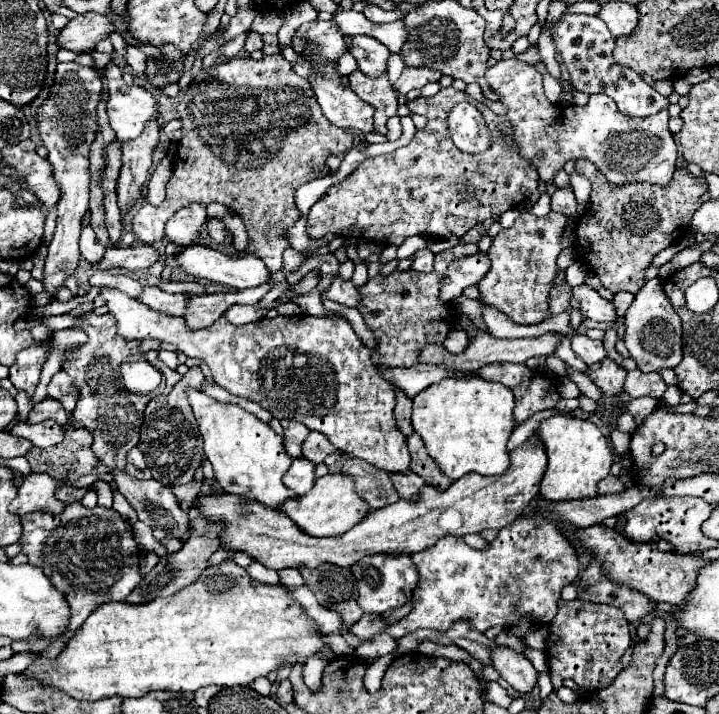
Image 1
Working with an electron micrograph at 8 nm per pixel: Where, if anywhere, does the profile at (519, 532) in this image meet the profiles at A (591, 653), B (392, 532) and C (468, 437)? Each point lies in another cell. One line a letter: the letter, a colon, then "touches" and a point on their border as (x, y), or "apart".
A: touches (556, 612)
B: touches (438, 540)
C: apart

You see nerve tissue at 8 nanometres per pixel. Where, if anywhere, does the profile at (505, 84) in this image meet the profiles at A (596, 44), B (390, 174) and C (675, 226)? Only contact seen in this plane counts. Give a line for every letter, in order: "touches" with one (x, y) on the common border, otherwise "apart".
A: touches (620, 110)
B: touches (525, 156)
C: touches (625, 182)

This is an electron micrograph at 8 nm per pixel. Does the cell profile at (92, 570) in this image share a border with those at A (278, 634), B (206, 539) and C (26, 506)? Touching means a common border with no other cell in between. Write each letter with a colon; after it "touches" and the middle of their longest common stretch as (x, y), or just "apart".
A: touches (97, 608)
B: touches (132, 589)
C: touches (44, 512)

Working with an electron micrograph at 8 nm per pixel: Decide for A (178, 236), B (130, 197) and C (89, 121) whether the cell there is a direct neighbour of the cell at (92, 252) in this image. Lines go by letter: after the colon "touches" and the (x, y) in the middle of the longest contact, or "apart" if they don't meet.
A: apart
B: apart
C: touches (78, 245)

